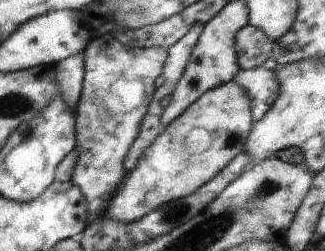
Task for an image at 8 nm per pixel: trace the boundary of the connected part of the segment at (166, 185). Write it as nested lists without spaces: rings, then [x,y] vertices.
[[[236,81],[207,90],[145,150],[134,170],[125,175],[103,217],[131,223],[159,206],[190,196],[244,152],[252,125],[249,96]]]

